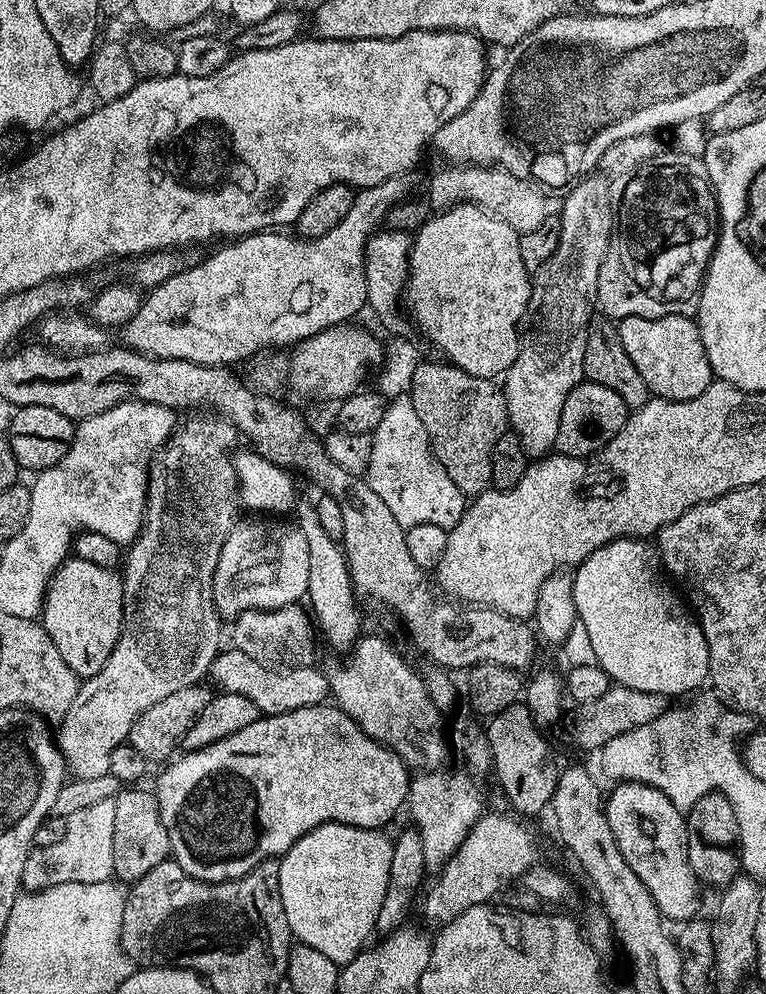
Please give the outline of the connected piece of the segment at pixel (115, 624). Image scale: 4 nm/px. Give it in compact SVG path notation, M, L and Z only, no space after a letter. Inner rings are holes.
M69 558L56 569L44 595L42 623L50 642L58 646L66 666L87 678L106 666L124 621L124 581L119 571L79 558Z

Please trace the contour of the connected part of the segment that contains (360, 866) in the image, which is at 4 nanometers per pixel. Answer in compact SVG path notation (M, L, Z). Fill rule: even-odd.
M323 824L298 838L298 842L279 857L278 886L293 937L299 943L314 946L314 950L326 954L335 964L349 964L357 954L365 951L368 935L376 932L378 910L382 910L382 898L386 898L386 886L390 882L392 840L384 834L374 828Z

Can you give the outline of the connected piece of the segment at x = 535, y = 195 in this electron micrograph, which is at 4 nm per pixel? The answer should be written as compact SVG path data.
M444 166L441 172L433 174L426 199L436 210L453 208L455 204L473 204L523 234L538 230L542 222L550 219L547 195L549 193L541 185L518 178L499 166Z

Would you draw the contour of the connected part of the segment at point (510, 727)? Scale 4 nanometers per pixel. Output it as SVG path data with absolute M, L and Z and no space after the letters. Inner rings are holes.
M517 702L502 710L497 716L487 721L486 739L492 752L491 771L496 771L496 780L504 791L506 799L513 808L521 812L521 817L536 816L547 809L554 798L554 790L558 786L561 769L556 768L556 760L552 757L552 748L543 736L541 725L532 721L527 704Z

